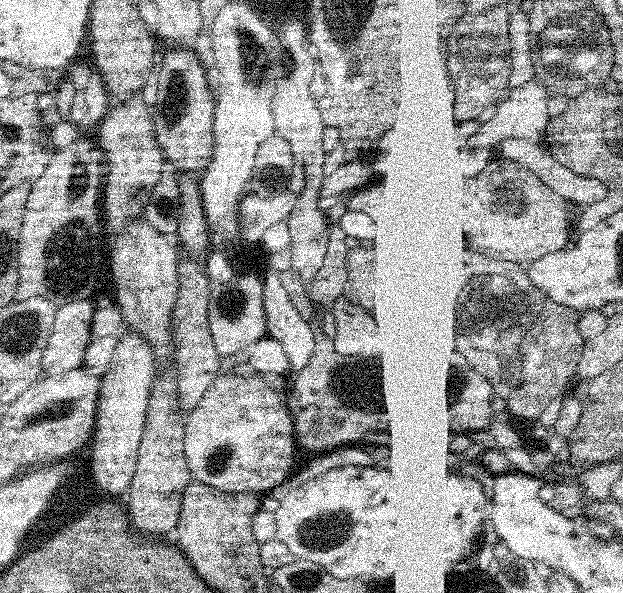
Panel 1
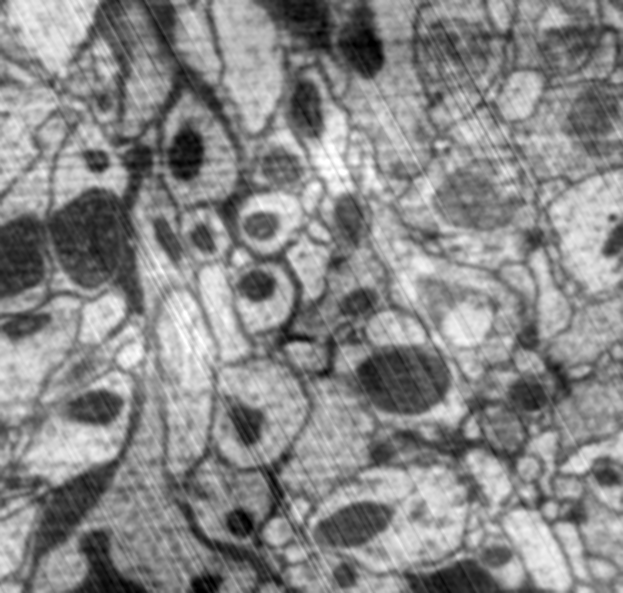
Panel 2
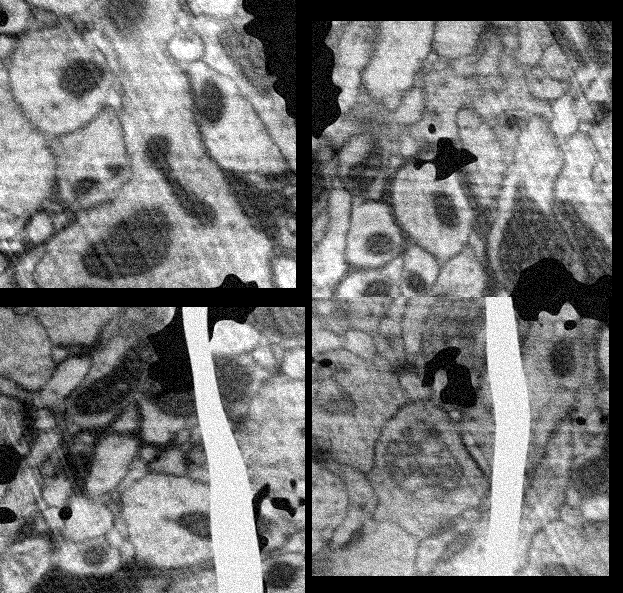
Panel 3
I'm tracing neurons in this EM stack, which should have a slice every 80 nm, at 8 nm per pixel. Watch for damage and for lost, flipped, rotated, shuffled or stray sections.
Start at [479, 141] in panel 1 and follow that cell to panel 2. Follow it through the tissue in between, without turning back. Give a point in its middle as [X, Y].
[520, 91]

